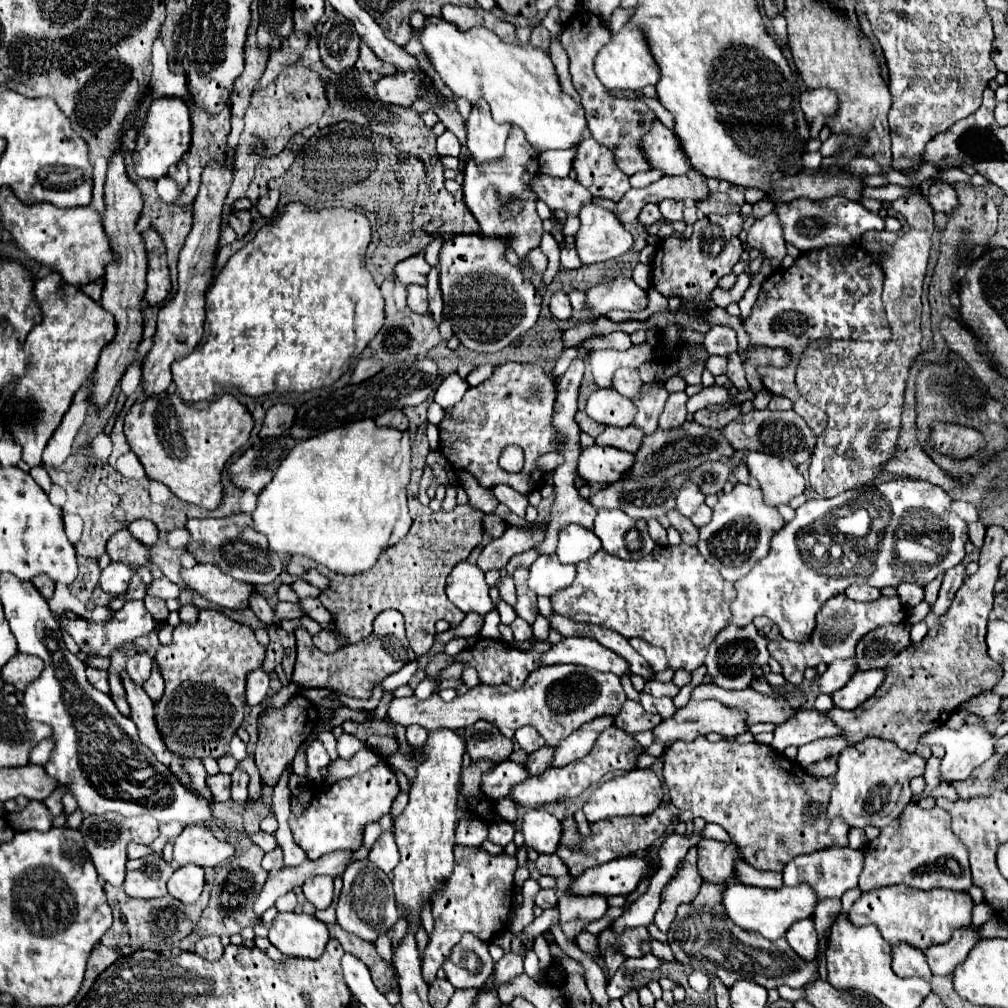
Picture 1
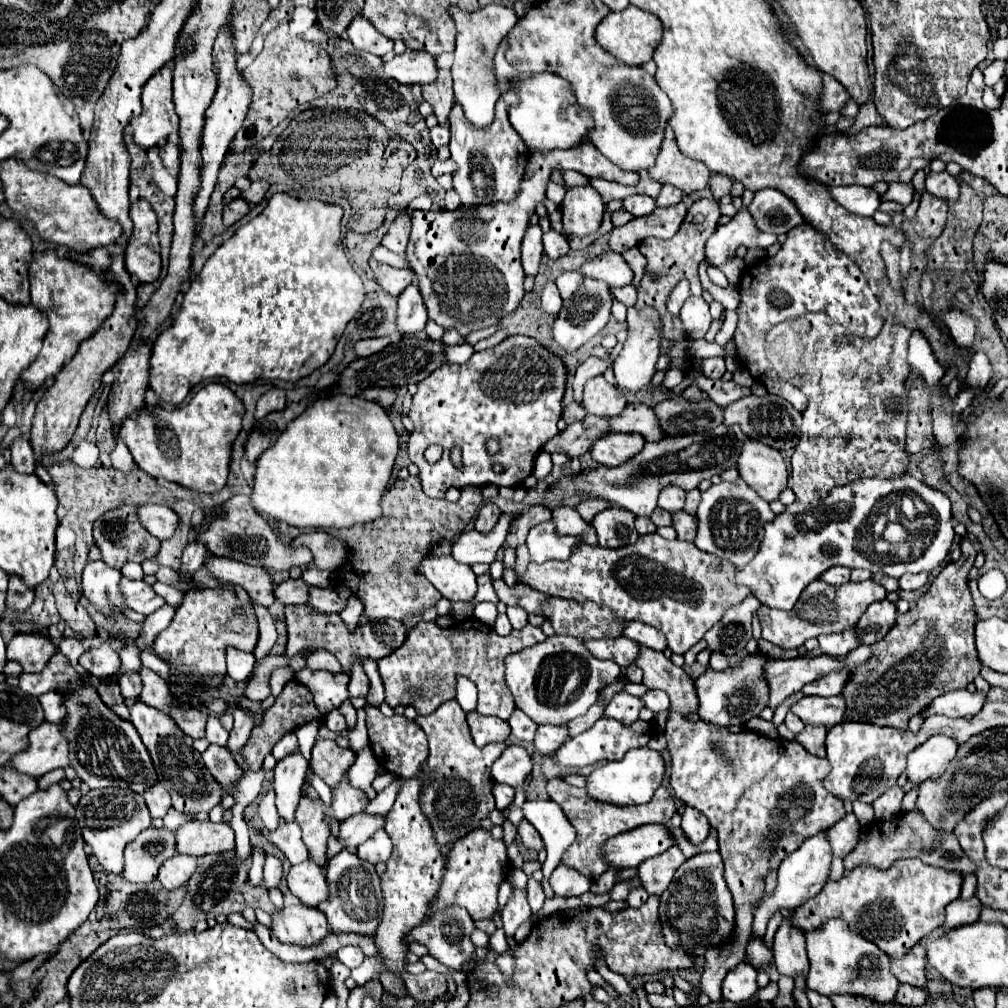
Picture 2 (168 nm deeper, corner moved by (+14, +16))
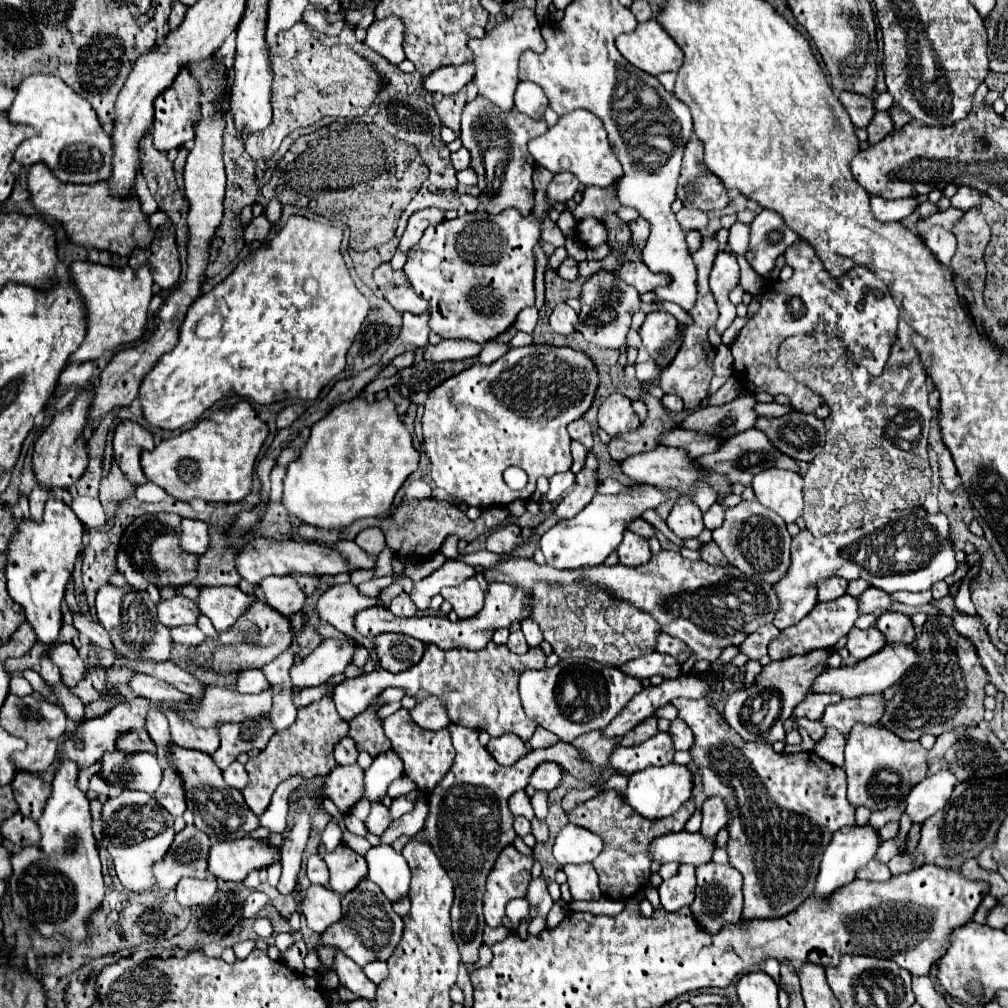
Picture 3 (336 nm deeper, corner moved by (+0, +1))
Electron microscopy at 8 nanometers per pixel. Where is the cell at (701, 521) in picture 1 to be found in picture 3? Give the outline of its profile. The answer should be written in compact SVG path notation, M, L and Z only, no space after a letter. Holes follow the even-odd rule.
M713 503L711 507L709 507L709 511L707 513L703 513L703 521L705 521L705 527L707 529L717 529L717 527L721 527L723 525L723 515L725 515L725 509L723 509L723 505L719 505L719 503Z

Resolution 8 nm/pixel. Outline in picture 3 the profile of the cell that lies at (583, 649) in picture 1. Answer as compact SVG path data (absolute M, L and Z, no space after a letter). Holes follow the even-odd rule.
M657 651L643 655L639 659L633 659L633 661L625 663L621 669L627 675L633 675L637 679L649 679L653 675L661 675L663 679L677 679L679 675L683 675L681 663L675 657L663 655Z

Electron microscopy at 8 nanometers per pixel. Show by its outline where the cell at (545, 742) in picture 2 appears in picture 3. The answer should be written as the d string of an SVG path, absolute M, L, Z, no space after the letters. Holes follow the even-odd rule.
M589 731L573 741L573 745L581 749L581 753L585 753L585 757L597 767L607 767L607 755L611 755L611 747L615 747L615 743L619 741L605 737L603 731Z

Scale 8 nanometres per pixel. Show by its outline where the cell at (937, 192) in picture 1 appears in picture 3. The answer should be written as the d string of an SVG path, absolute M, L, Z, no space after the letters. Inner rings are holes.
M961 185L957 189L957 193L951 197L951 205L955 209L961 209L961 211L967 211L971 207L977 207L981 203L981 193L973 187L967 187L967 185Z

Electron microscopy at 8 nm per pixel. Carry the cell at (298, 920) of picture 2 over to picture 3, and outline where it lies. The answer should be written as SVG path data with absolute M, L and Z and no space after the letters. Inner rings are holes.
M339 953L335 957L335 967L337 967L337 975L339 975L339 981L343 987L353 991L359 999L367 999L367 1001L375 999L377 985L371 983L367 979L367 975L363 975L363 969L359 965L355 965L351 959L347 959L345 955Z

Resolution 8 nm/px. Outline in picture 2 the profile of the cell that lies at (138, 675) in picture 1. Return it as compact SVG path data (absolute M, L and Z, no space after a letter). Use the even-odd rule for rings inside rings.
M127 672L127 674L117 674L117 682L119 682L119 688L121 688L121 694L125 698L125 704L133 704L139 694L141 694L141 680L135 680L133 678L135 672Z

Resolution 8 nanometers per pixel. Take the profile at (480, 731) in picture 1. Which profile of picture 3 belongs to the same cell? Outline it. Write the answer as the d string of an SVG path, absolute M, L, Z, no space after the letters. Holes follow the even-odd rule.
M507 733L507 735L501 735L497 739L491 739L489 745L487 745L487 751L493 755L493 759L497 763L509 767L517 759L521 759L529 749L527 749L527 745L519 737Z

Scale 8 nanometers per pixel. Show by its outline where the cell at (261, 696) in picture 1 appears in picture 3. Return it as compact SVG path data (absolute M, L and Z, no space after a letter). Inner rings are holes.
M247 669L237 673L237 691L239 693L259 693L269 687L261 669Z

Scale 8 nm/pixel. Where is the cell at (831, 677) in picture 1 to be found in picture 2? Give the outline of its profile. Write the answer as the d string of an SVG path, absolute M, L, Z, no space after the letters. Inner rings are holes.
M847 630L843 634L829 634L819 636L819 652L833 658L845 658L853 648L859 646L859 640L853 630Z

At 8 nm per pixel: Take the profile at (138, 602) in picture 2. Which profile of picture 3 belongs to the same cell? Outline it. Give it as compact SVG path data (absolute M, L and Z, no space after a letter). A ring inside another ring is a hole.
M175 595L173 599L163 599L157 605L157 617L163 625L167 627L177 627L177 625L195 625L201 611L195 607L193 599Z

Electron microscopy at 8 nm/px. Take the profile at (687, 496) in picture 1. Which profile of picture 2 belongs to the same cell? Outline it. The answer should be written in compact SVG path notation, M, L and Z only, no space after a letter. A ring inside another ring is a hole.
M667 486L661 490L659 494L659 508L667 510L667 512L677 512L683 508L685 502L685 490L677 488L677 486Z

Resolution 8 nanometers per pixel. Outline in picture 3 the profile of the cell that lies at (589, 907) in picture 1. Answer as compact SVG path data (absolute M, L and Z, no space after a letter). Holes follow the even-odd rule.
M591 863L585 865L567 865L563 867L567 873L567 883L571 887L571 895L577 901L597 901L601 897L599 877Z

